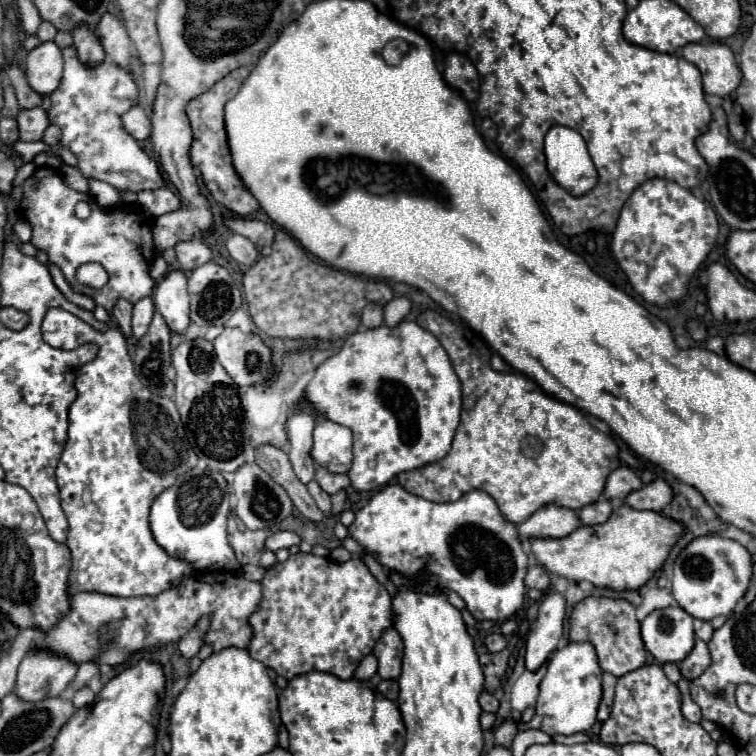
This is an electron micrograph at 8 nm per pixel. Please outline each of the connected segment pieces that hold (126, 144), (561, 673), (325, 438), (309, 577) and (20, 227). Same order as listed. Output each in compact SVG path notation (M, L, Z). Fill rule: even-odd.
M75 47L63 49L65 71L61 85L51 93L49 121L61 129L61 145L71 149L79 159L79 171L87 179L99 179L113 185L117 191L141 193L159 189L165 179L155 159L151 159L135 137L131 137L121 123L123 113L137 105L137 85L129 69L111 61L99 65L81 63Z
M571 641L563 649L555 651L553 659L547 663L547 673L539 689L535 717L527 723L529 729L539 729L547 735L573 735L589 731L597 719L597 707L601 701L601 669L595 647L587 641Z
M321 415L315 419L311 457L317 465L325 467L331 473L347 473L353 461L351 443L351 429L337 425Z
M297 553L291 555L283 565L273 565L271 569L267 569L261 585L263 599L259 603L259 609L249 619L253 627L249 653L253 659L261 661L265 667L271 667L287 681L311 671L323 671L339 679L351 679L361 659L373 651L383 631L393 625L391 595L369 573L369 569L359 557L351 557L345 563L337 563L329 557Z
M19 219L19 221L13 225L13 231L15 231L15 235L17 235L23 243L27 243L27 241L31 239L31 225L29 225L25 219Z

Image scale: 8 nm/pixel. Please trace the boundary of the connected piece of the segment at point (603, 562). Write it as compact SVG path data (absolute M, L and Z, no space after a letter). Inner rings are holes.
M629 505L617 507L601 525L581 525L563 539L531 539L531 547L539 563L565 579L589 581L595 587L613 591L641 589L665 565L673 545L685 533L685 525L657 511L637 511Z

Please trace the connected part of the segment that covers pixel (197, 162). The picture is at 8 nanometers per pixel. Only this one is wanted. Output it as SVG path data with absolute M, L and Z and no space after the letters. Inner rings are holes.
M239 67L235 71L231 71L227 77L223 77L221 81L217 81L213 85L213 89L201 93L199 97L191 99L186 106L186 114L191 121L191 129L193 133L193 142L190 148L190 160L193 167L197 167L201 171L201 179L205 183L205 187L209 189L209 193L213 195L215 201L223 203L229 211L233 211L239 217L249 217L259 209L257 199L251 195L251 191L243 185L241 177L237 175L237 171L233 169L231 163L231 153L227 147L227 133L225 133L225 123L223 123L223 107L225 103L237 95L237 91L241 89L243 81L249 75L249 67Z

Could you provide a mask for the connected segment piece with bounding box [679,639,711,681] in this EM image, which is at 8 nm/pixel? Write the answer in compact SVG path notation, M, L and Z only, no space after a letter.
M697 639L693 651L679 663L679 671L681 671L681 677L683 677L683 679L693 681L693 679L699 677L709 665L711 665L709 649L707 649L707 645L705 645L701 639Z

